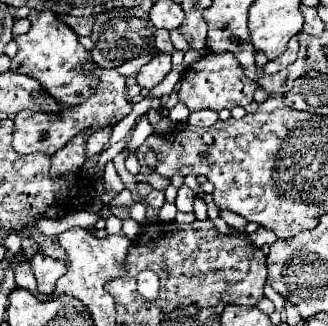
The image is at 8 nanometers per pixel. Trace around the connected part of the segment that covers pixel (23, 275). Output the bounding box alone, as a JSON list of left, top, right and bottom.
[16,263,38,295]

